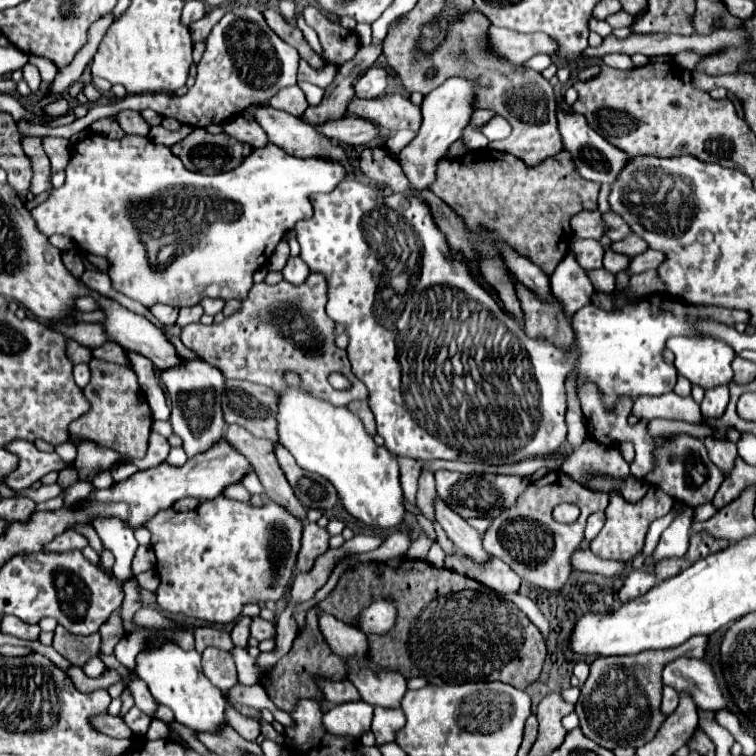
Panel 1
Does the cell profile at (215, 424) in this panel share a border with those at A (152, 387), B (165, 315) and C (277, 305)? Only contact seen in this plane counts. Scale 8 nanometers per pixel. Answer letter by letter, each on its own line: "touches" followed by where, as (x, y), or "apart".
A: touches (166, 395)
B: apart
C: touches (217, 368)

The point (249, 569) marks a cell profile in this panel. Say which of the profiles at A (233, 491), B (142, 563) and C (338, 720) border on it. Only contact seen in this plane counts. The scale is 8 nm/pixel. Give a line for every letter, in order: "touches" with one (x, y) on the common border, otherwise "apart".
A: touches (234, 499)
B: touches (155, 556)
C: apart

